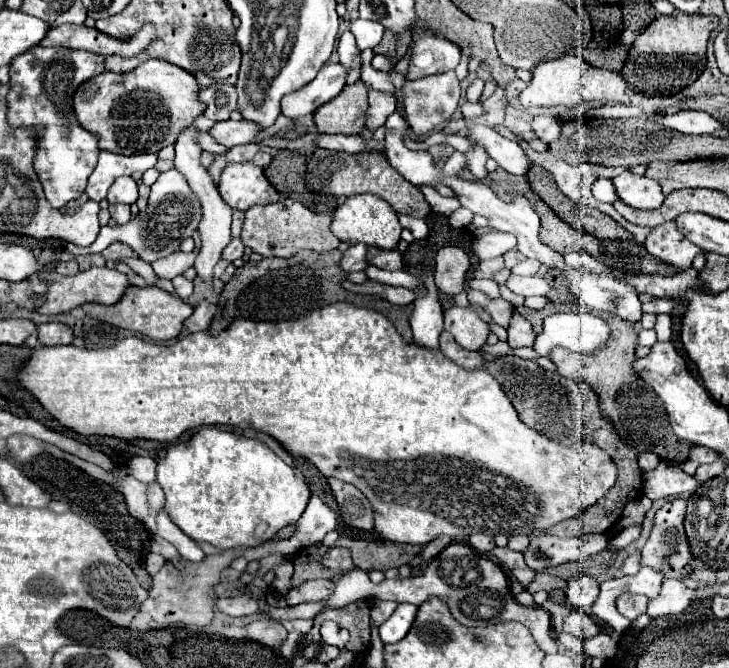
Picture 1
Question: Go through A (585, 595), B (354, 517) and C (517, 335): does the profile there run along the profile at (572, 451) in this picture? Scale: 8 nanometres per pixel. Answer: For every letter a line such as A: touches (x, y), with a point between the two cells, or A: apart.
A: apart
B: touches (360, 492)
C: apart

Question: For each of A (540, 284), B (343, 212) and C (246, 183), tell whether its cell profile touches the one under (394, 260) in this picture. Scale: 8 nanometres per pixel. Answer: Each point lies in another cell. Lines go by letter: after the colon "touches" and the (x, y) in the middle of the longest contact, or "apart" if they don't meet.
A: apart
B: touches (381, 248)
C: apart

